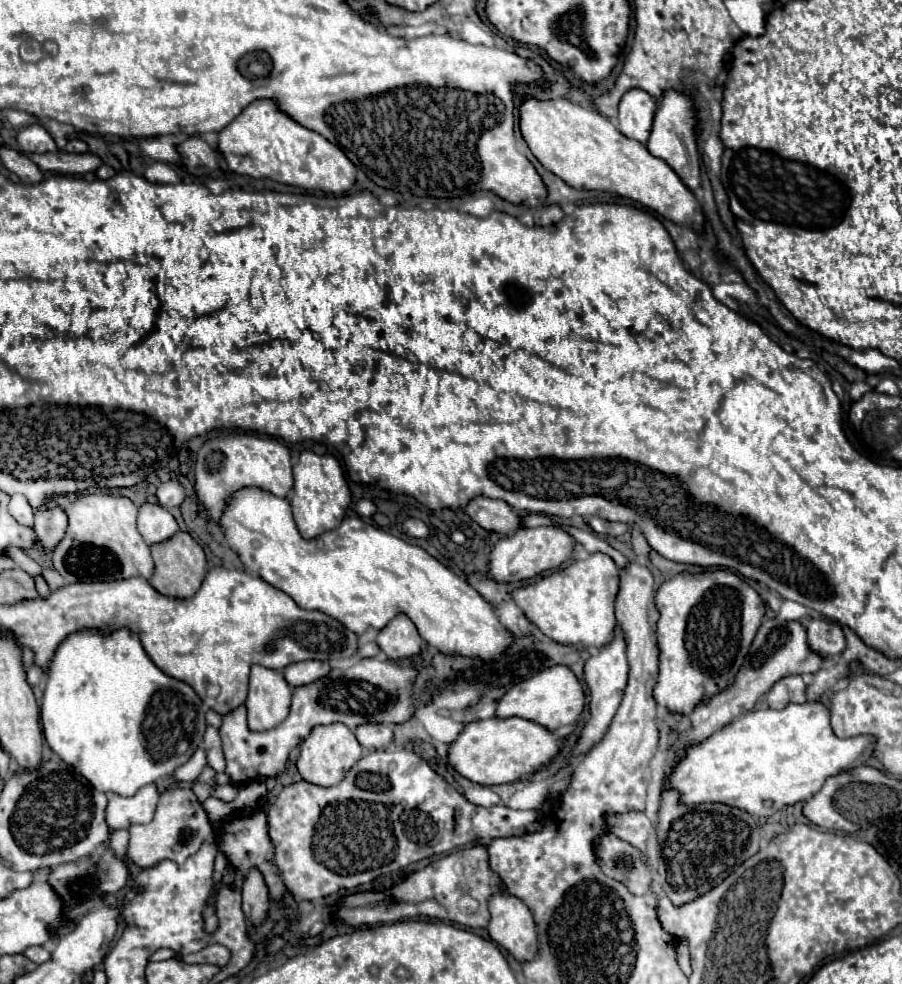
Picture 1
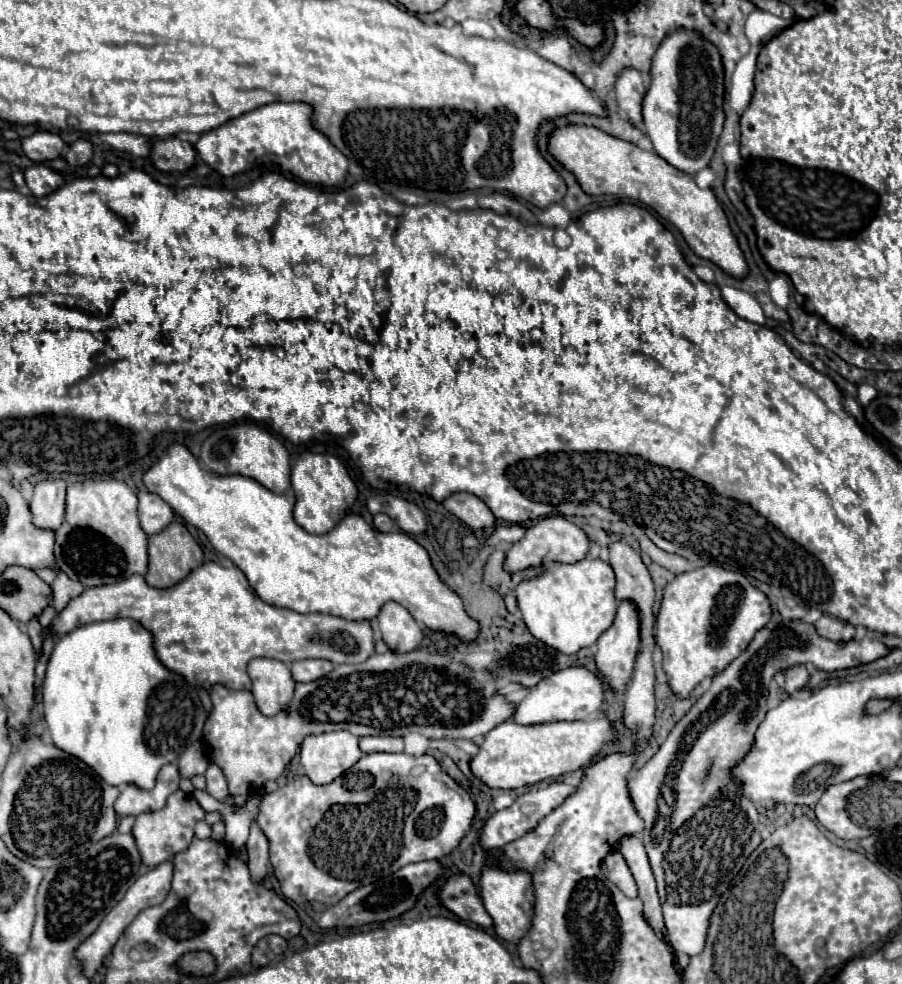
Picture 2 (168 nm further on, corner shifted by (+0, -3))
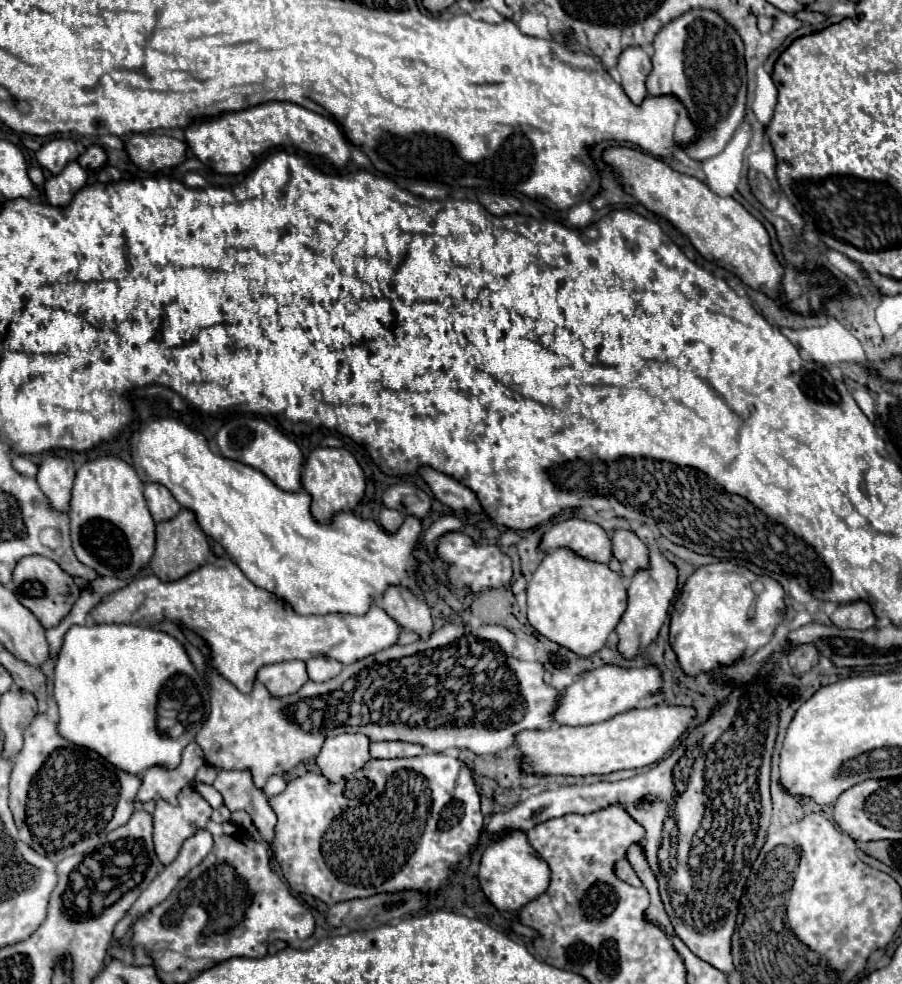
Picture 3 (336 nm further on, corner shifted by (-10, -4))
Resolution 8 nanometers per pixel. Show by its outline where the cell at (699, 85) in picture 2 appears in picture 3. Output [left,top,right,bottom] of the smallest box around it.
[647,8,747,160]

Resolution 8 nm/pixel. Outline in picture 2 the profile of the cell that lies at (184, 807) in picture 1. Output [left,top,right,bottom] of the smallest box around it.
[131,789,205,867]

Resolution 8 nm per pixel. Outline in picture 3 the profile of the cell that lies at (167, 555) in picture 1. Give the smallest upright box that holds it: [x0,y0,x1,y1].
[149,508,211,582]

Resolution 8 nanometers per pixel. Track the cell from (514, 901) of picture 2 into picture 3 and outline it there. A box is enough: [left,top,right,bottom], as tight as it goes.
[479,832,549,910]

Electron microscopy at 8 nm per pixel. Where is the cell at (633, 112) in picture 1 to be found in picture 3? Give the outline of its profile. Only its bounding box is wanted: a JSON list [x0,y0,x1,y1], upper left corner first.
[617,46,651,104]

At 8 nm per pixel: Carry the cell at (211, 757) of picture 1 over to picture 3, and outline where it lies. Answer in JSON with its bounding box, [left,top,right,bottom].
[213,770,277,840]

